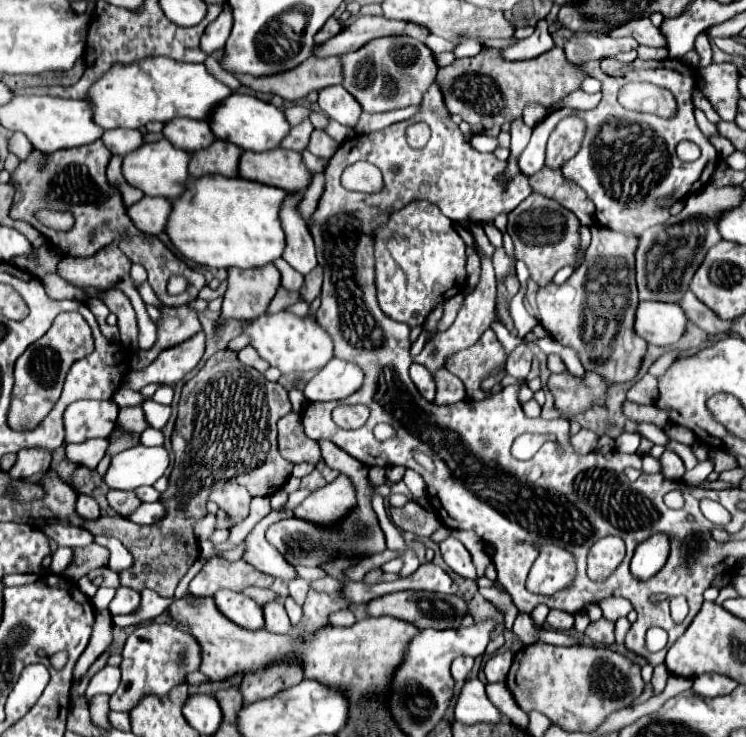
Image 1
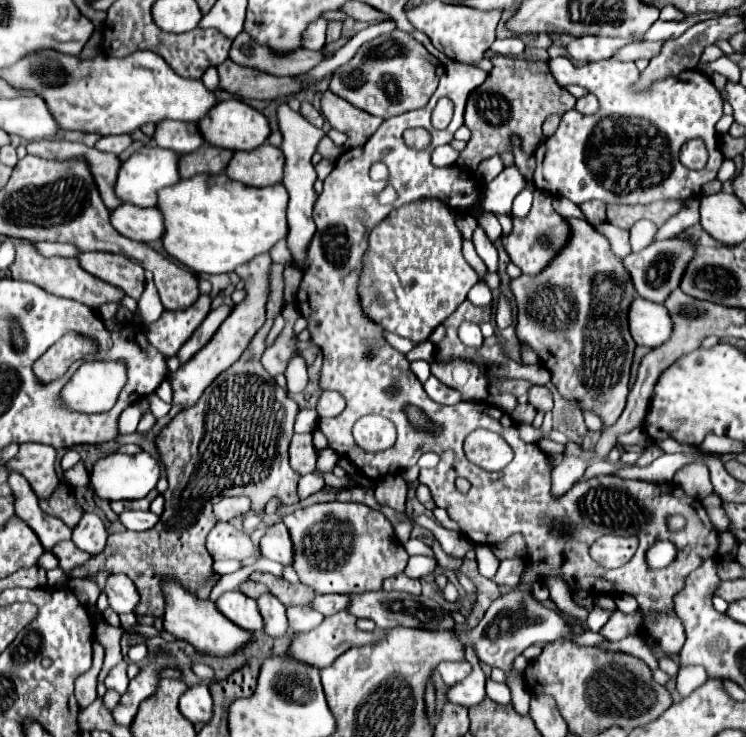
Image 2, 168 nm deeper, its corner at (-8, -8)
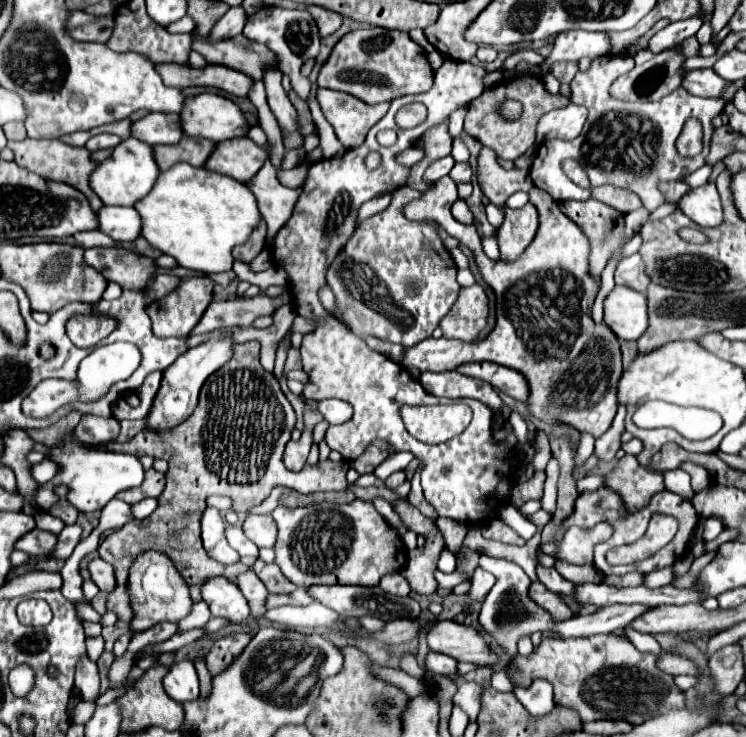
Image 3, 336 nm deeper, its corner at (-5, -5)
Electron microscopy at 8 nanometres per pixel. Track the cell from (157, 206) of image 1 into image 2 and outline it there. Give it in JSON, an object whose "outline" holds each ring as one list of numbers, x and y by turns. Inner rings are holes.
{"outline":[[122,204,112,212,110,220,120,234,138,242,152,242,164,236,164,214,160,208]]}

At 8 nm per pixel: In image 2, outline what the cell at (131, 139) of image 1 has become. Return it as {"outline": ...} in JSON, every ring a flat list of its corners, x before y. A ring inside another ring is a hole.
{"outline":[[104,136,104,138,100,138,98,142,96,142,96,150,100,150,100,152,112,152,112,154,120,154,120,152,124,152,128,146,132,144,132,138,130,136]]}

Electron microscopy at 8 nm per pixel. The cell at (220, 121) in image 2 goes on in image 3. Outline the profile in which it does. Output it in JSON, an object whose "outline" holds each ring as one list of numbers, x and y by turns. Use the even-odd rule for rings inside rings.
{"outline":[[199,93,185,99,181,129,189,137,203,137,215,143,247,135,247,123,241,109,227,97,215,93]]}

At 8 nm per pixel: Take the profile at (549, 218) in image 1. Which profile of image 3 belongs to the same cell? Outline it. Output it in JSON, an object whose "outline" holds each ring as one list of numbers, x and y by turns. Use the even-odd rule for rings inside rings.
{"outline":[[525,205,521,209,505,207,505,223,503,223,503,259,513,261,529,245,537,233,539,219,537,209,533,205]]}

